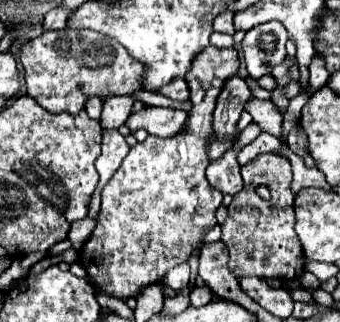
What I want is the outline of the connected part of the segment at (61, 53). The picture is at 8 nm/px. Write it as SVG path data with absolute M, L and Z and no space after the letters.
M92 29L44 31L22 47L20 61L26 73L26 93L50 113L66 111L76 115L92 95L106 99L112 95L130 95L140 89L140 63L136 63L120 43Z

